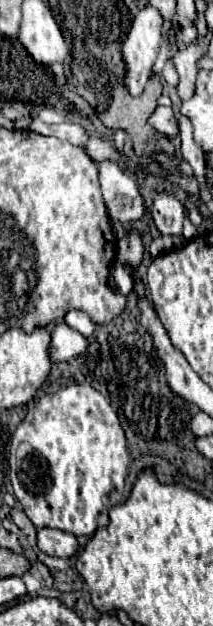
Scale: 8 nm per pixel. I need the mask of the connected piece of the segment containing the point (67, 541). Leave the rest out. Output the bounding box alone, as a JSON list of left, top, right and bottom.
[37,528,77,558]

